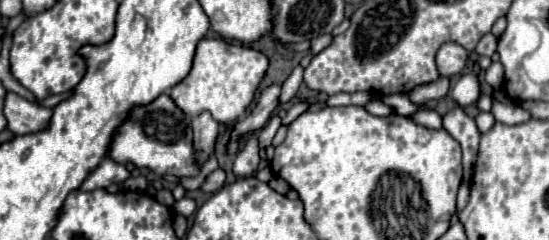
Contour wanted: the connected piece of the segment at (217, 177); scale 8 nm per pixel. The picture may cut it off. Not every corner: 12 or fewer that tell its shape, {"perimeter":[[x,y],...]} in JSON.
{"perimeter":[[212,171],[204,183],[204,193],[216,193],[224,187],[224,171]]}

